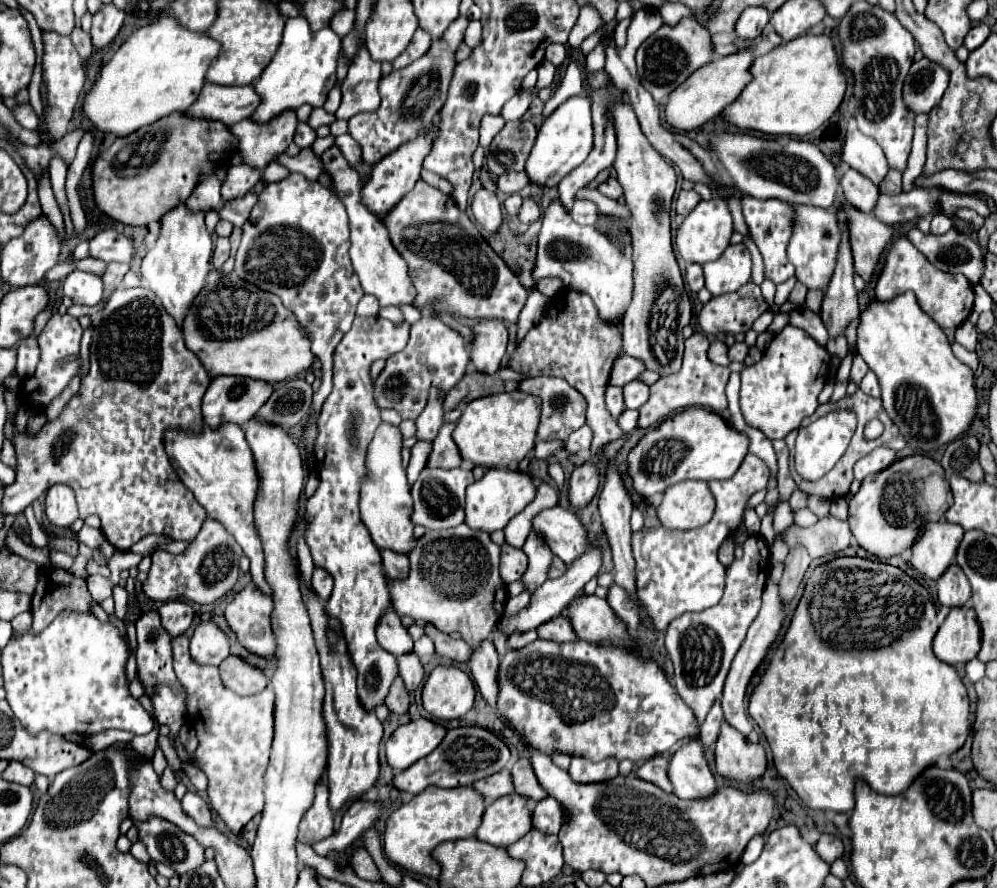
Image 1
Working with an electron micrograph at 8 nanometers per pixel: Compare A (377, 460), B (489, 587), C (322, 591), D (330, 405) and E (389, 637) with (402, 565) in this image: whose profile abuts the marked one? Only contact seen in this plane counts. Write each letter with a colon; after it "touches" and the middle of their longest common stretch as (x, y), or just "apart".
A: touches (395, 552)
B: touches (404, 576)
C: apart
D: touches (382, 564)
E: apart

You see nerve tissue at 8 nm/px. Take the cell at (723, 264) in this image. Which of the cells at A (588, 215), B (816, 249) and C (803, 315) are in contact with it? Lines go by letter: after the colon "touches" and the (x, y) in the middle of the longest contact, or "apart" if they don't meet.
A: apart
B: apart
C: apart

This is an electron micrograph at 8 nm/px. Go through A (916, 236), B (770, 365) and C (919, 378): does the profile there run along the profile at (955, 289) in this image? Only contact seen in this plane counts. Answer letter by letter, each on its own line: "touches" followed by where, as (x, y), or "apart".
A: touches (934, 265)
B: apart
C: touches (917, 304)

